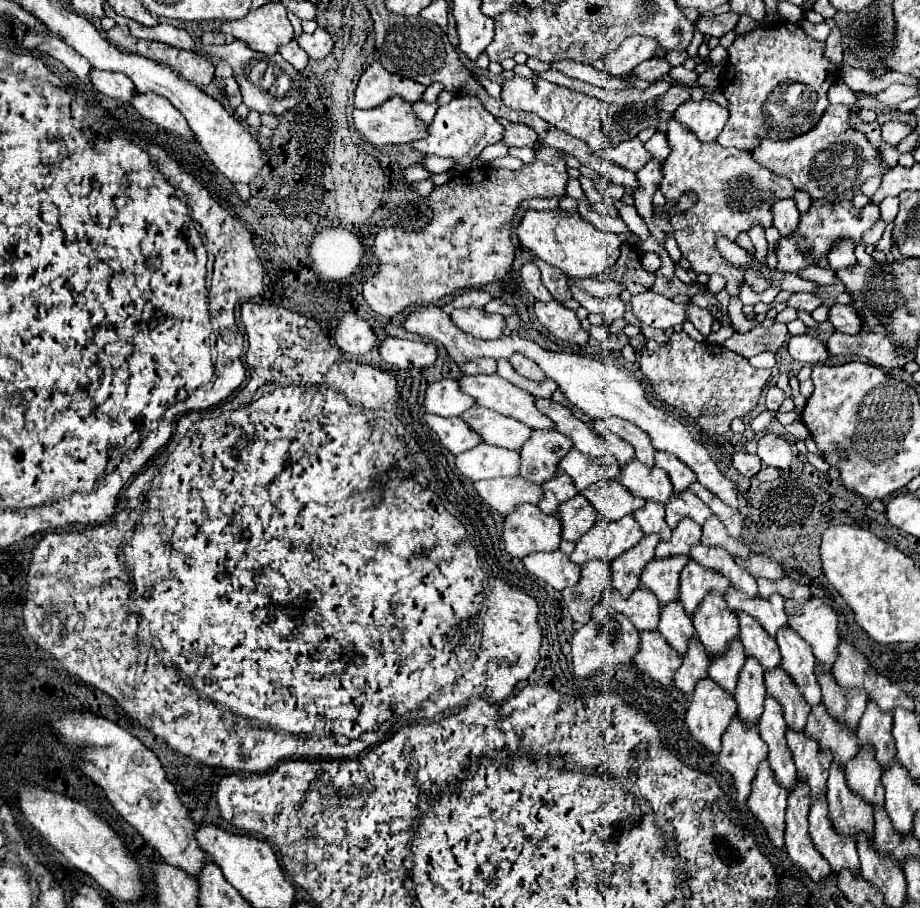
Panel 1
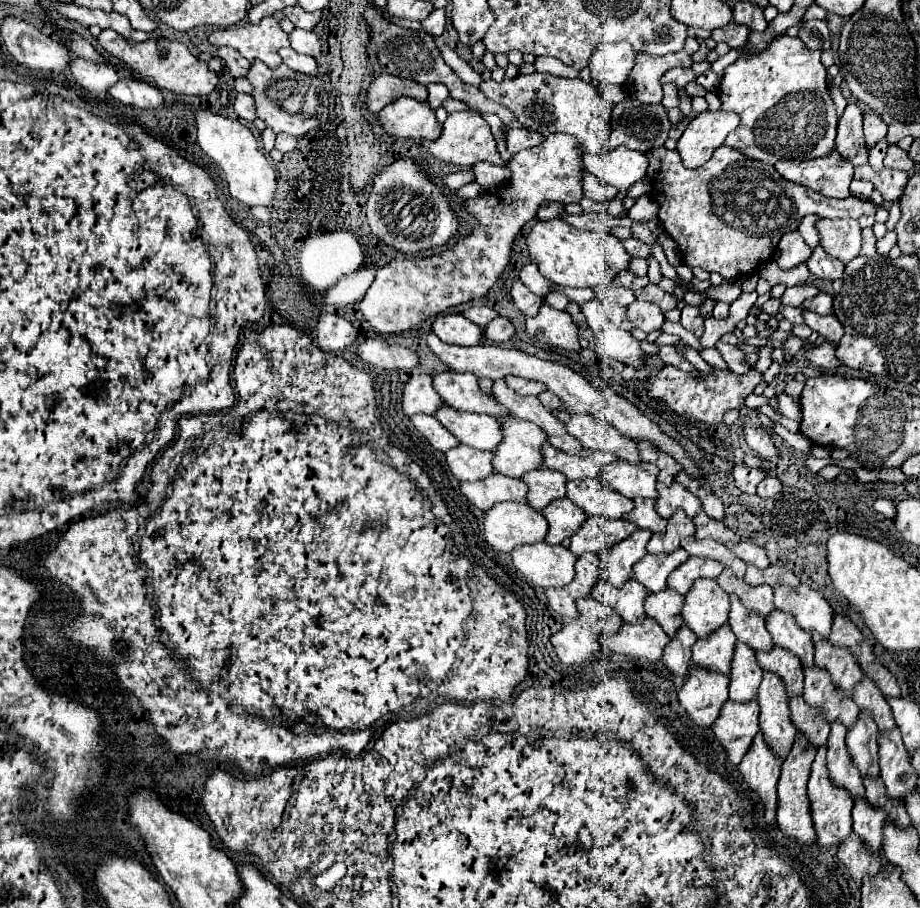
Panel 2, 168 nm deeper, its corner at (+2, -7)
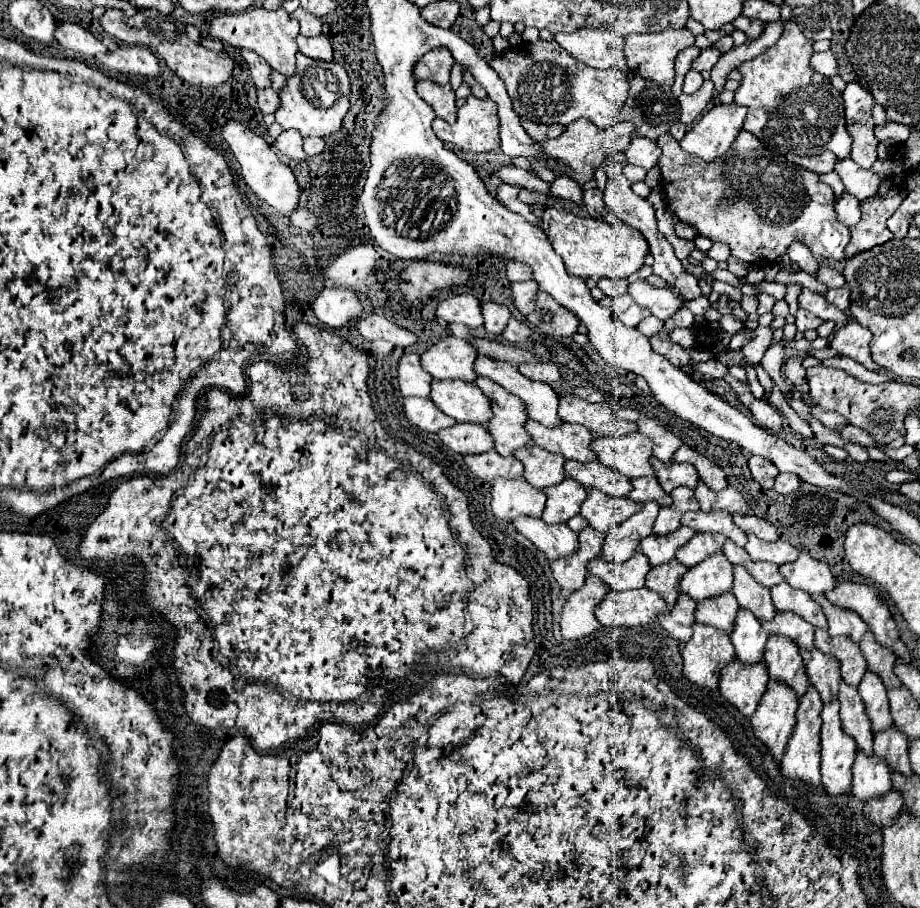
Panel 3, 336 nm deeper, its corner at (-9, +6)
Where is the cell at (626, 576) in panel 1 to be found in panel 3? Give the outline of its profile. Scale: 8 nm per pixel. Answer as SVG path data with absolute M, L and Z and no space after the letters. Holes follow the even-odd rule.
M645 502L643 508L635 512L631 518L623 520L621 524L615 524L605 534L601 558L605 558L607 562L627 560L637 550L637 544L641 542L641 538L651 534L657 512L659 512L659 504Z

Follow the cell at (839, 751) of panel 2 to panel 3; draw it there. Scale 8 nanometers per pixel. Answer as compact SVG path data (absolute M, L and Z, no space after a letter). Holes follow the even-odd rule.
M841 680L837 700L841 702L841 722L845 732L855 738L857 748L865 754L873 754L873 732L871 720L865 714L865 704L855 686L849 686Z

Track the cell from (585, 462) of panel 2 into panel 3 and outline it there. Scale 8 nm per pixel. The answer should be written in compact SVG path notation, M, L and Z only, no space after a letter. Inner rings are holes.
M527 420L525 430L537 446L549 452L563 454L565 458L577 462L595 460L593 452L589 452L589 442L593 440L593 436L589 436L589 430L581 428L579 424L561 422L551 428L551 426L537 424L535 420Z

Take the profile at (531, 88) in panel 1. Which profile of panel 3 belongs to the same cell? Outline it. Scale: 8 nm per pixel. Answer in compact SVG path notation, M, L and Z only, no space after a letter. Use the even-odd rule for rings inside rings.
M537 40L533 44L523 42L519 46L509 48L507 52L503 52L501 56L495 56L493 60L489 60L489 66L497 72L497 76L503 80L505 90L513 102L513 110L521 116L527 118L531 122L541 122L541 124L571 124L579 118L587 118L593 124L597 124L599 128L611 128L613 124L619 122L619 110L623 108L625 100L627 100L627 90L629 90L629 82L625 72L621 72L619 68L609 68L609 70L595 70L589 68L585 64L581 64L579 60L573 60L555 40L547 42L547 40Z

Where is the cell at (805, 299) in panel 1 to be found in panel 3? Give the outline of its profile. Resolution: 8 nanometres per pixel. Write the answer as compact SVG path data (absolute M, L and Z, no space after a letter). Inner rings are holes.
M845 284L843 288L839 288L839 290L829 290L827 292L827 296L825 296L825 300L829 302L829 304L833 304L833 306L837 306L839 310L847 310L849 308L849 286Z

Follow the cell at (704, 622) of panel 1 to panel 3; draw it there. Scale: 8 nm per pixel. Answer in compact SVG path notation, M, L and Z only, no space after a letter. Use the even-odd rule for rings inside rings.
M717 552L685 572L681 580L681 592L689 594L695 602L701 602L709 596L731 590L731 584L733 566L729 564L729 560L725 560L725 554Z

